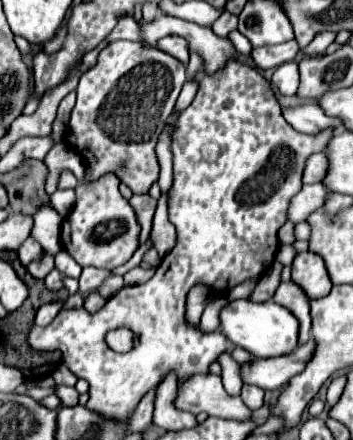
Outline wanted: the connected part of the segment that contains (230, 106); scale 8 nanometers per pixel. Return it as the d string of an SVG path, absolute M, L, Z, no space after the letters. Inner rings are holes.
M230 61L224 67L224 73L212 77L204 75L198 83L198 93L190 107L180 115L178 129L172 137L174 181L168 191L168 215L178 231L176 247L162 259L150 281L120 289L96 313L88 313L84 307L62 309L48 327L34 325L28 335L30 345L38 351L62 351L64 365L90 383L88 407L112 419L124 419L136 407L136 401L140 401L150 389L158 387L168 373L174 371L180 383L184 377L208 373L210 365L226 353L228 341L220 331L204 333L200 331L200 325L192 327L186 321L186 297L196 285L228 295L236 285L256 281L268 271L280 245L278 231L288 221L290 201L302 189L304 161L308 161L312 153L324 151L332 139L330 129L318 135L296 133L296 129L284 121L270 83L254 67L242 61ZM284 147L292 151L292 159L284 159ZM120 325L132 329L134 337L138 337L138 345L124 355L112 353L104 341L104 333L108 333L108 329L120 329Z

